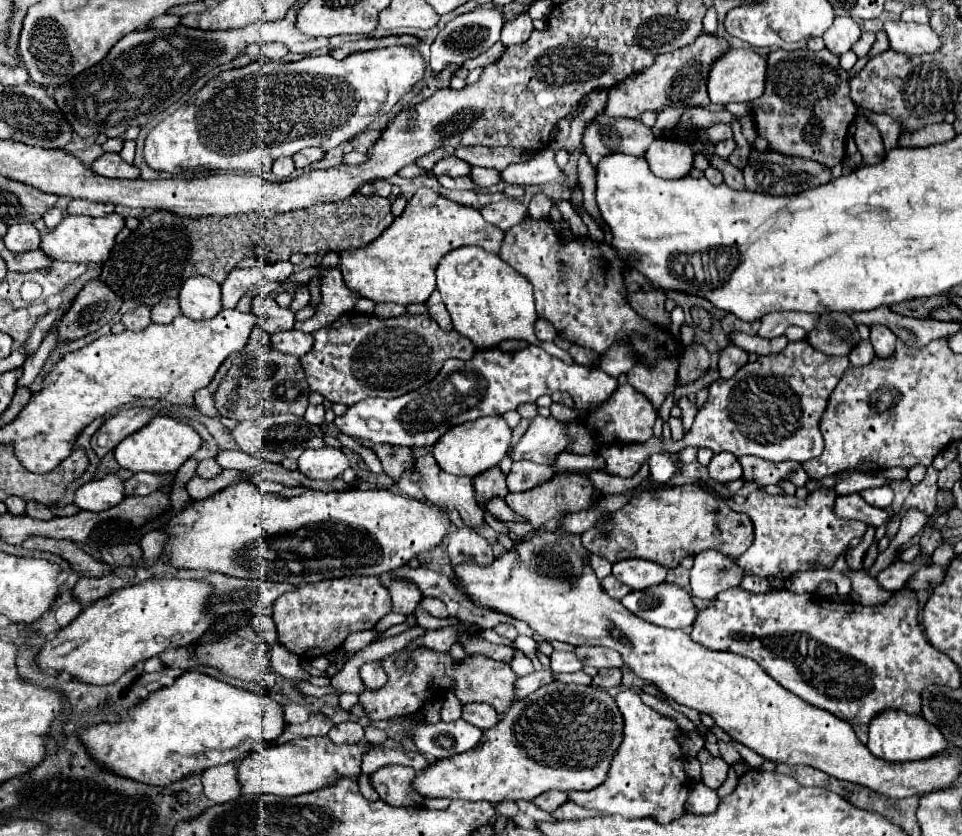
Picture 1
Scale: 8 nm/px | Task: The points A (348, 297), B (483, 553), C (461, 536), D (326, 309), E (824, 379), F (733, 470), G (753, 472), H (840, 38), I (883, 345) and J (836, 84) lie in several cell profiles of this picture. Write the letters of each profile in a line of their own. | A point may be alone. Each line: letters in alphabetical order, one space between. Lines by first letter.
A D
B C
E
F
G
H
I
J

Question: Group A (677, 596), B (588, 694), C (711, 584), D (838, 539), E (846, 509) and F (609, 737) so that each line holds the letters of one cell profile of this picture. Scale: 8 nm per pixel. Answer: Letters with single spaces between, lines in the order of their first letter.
A
B F
C
D
E

